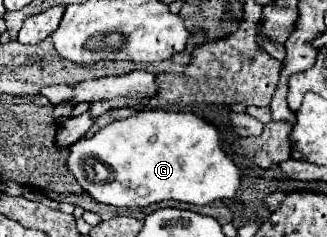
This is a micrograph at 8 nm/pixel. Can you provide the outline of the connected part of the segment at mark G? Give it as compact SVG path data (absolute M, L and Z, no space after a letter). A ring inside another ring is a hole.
M139 111L127 119L119 119L99 129L93 137L79 139L69 147L67 169L83 187L83 191L105 205L143 209L161 201L181 201L191 205L209 205L219 199L233 197L239 183L239 167L223 153L219 131L193 113L171 111Z

